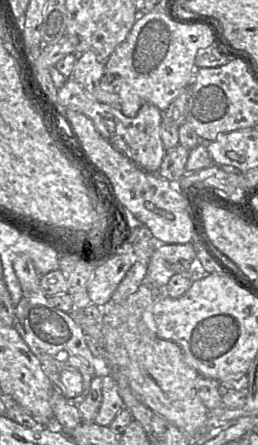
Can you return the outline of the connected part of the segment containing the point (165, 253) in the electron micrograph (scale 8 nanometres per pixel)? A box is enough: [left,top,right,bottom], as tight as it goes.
[145,243,197,288]

